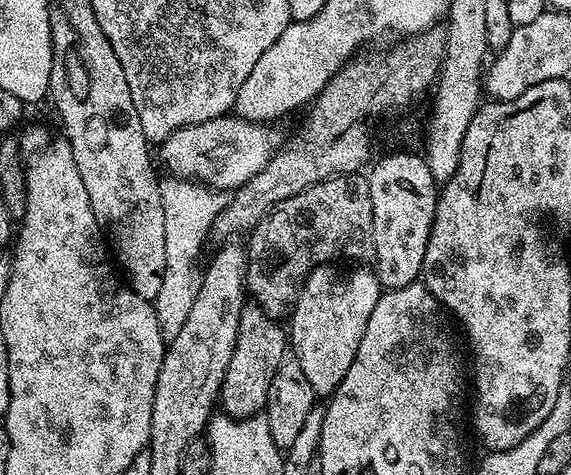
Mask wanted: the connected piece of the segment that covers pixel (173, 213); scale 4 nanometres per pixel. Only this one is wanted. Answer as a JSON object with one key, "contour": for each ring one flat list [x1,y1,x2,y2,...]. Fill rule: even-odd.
{"contour":[[168,179,160,186,162,211,166,215,166,271,162,275,162,287,155,299,156,318,166,339,178,335,186,315,198,295,202,276,200,248,210,237,216,216,226,207,228,197,223,192,201,185,191,179]]}

